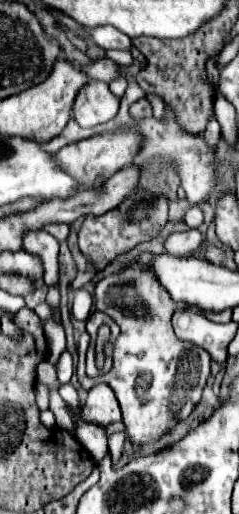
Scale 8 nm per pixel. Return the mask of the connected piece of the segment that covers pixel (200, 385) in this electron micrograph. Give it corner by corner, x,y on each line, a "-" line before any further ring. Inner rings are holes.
128,266
120,274
112,274
100,280
96,284
94,298
96,310
108,314
122,332
114,342
112,370
104,376
88,378
84,368
78,368
78,380
84,390
90,390
98,382
110,384
124,414
126,434
134,444
142,446
158,440
164,432
174,428
176,422
186,418
200,402
206,378
210,374
212,358
204,352
204,348
198,348
174,336
170,318
182,304
174,302
154,276
132,270
132,266
-
148,342
158,344
156,360
154,350
148,350

